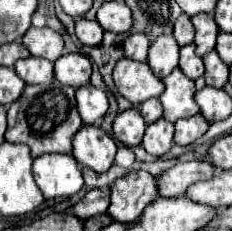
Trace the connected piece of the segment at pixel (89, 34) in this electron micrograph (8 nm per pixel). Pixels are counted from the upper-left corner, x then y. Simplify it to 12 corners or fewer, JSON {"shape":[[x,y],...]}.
{"shape":[[78,19],[82,45],[98,45],[104,29],[96,21]]}

